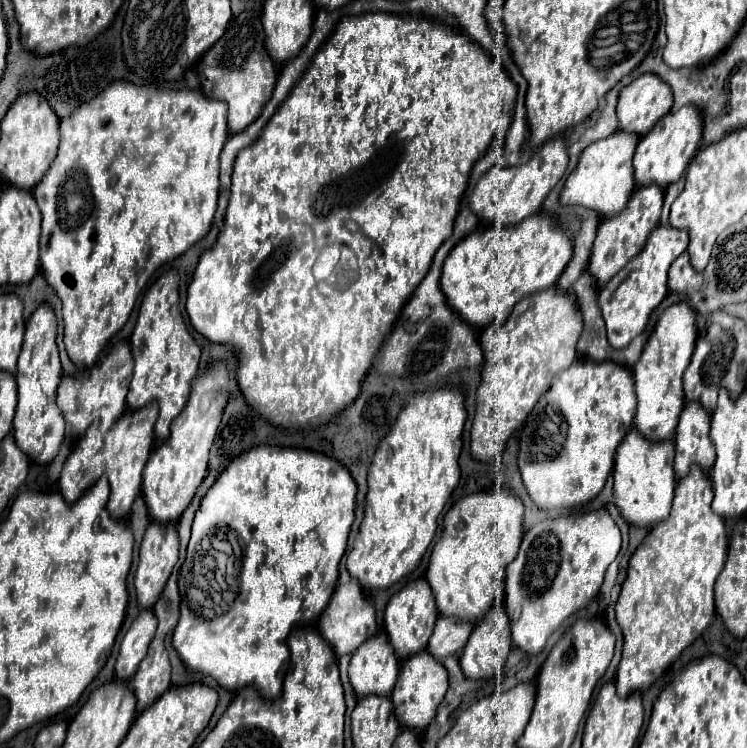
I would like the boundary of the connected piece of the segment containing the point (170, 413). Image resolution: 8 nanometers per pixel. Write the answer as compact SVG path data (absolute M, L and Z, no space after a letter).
M175 269L163 273L147 289L139 307L137 325L131 333L131 353L135 367L127 393L127 409L135 411L149 403L149 399L157 399L159 419L155 423L155 437L157 441L165 441L169 437L171 421L181 413L189 399L191 381L199 371L201 359L201 347L187 331L179 311L179 275Z

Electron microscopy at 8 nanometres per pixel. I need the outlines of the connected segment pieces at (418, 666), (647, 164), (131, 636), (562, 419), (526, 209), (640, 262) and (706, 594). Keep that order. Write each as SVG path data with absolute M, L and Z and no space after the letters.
M427 651L417 653L415 657L411 657L411 661L403 661L401 671L399 671L399 681L391 693L397 721L407 729L425 731L427 725L433 721L445 693L447 693L447 671Z
M685 105L677 113L667 113L663 119L657 121L657 125L639 139L635 157L633 157L633 171L635 171L635 185L659 185L669 187L669 183L675 183L685 173L687 165L691 163L699 141L703 135L703 121L695 107Z
M149 609L141 611L121 641L121 649L115 663L117 681L125 681L127 677L131 677L131 673L135 673L135 669L139 667L141 659L147 653L147 645L151 643L153 633L155 633L155 615Z
M577 359L571 367L561 371L549 391L541 395L529 413L519 437L519 469L533 503L539 509L557 509L583 505L595 499L613 469L613 455L617 445L633 427L635 407L637 397L633 373L623 365L613 361L597 363L589 359Z
M553 139L545 143L535 157L525 165L515 167L491 167L469 193L469 209L479 217L503 225L513 225L529 215L539 213L539 207L547 193L557 185L567 169L567 145L563 139Z
M657 227L645 249L633 257L601 291L599 303L603 311L603 319L607 325L607 337L613 349L625 349L649 323L653 309L665 299L667 295L667 271L671 263L687 249L689 235L687 231L673 229L673 227Z
M691 469L675 487L669 517L649 531L629 559L627 579L615 605L625 639L615 677L619 697L649 689L713 621L713 585L725 565L729 541L723 519L711 509L711 497L713 485L707 473Z

